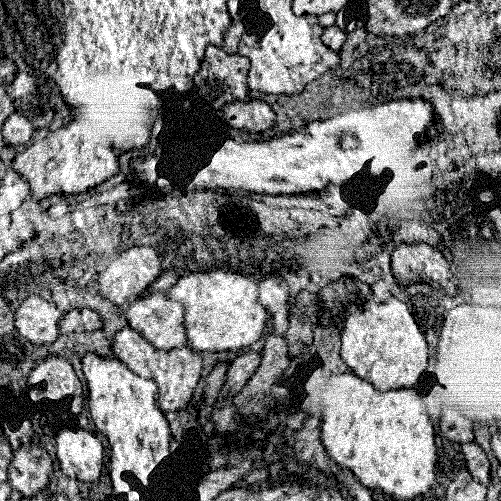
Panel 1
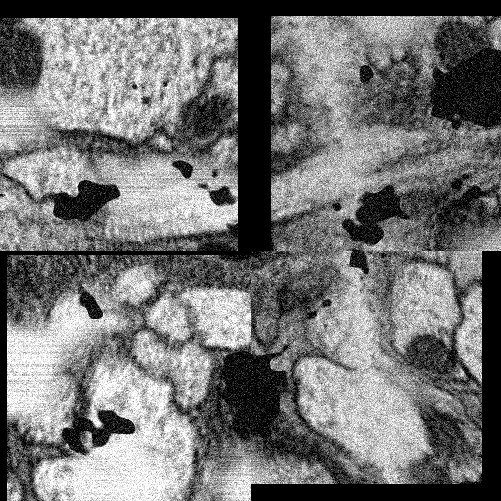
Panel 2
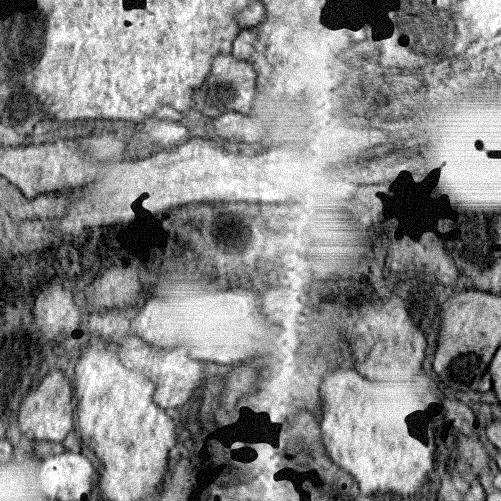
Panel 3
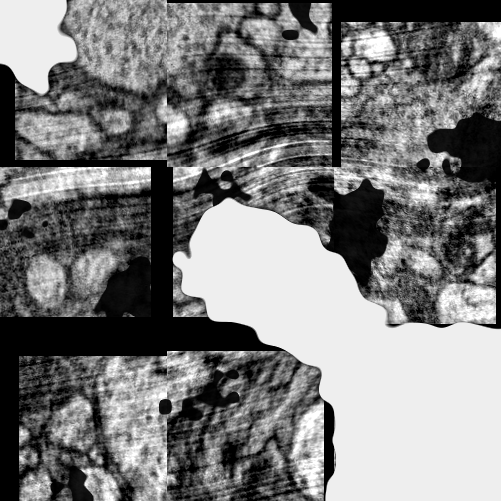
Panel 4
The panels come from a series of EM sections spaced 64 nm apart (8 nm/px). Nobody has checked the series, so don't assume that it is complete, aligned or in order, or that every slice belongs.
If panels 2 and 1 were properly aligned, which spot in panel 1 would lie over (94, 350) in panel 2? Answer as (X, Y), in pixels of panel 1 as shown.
(76, 342)

